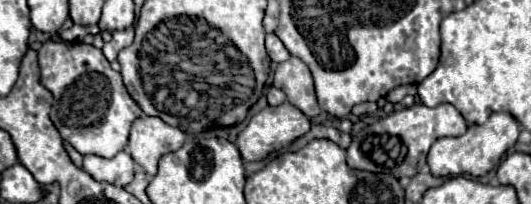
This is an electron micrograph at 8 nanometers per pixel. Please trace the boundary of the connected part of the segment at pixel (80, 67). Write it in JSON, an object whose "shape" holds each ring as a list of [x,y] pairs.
{"shape":[[[46,40],[38,52],[38,62],[42,74],[40,82],[54,96],[50,118],[58,128],[60,136],[80,154],[112,158],[122,152],[128,144],[130,126],[142,114],[142,110],[130,98],[120,72],[114,72],[110,68],[110,62],[102,54],[102,50],[78,40]]]}

